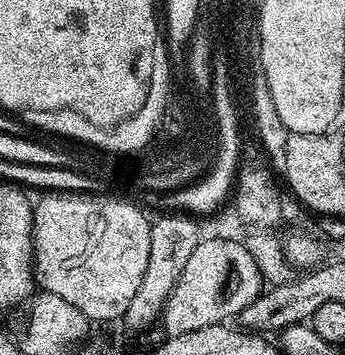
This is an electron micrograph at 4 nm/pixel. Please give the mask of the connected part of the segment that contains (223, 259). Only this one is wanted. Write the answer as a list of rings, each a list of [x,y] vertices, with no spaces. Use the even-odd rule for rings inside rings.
[[[205,240],[203,244],[196,246],[192,257],[184,266],[184,271],[180,273],[179,280],[176,281],[175,287],[162,307],[160,324],[162,323],[163,329],[166,330],[165,334],[172,336],[180,333],[192,333],[192,329],[204,329],[208,325],[226,323],[229,315],[230,318],[236,317],[240,313],[240,309],[252,305],[252,301],[256,301],[263,290],[262,273],[243,243],[230,240]]]

